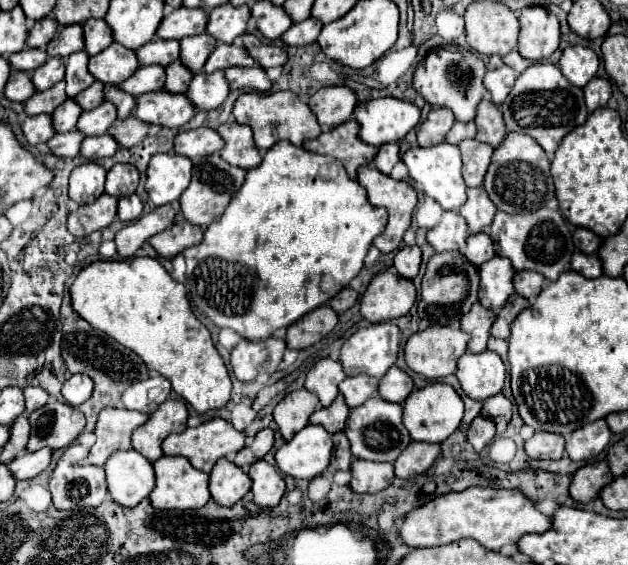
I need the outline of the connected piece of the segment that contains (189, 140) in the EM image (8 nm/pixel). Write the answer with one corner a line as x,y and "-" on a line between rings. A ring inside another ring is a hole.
207,127
181,131
175,137
175,153
185,155
189,159
193,157
207,157
211,153
217,153
223,149
223,139
217,131
209,131

